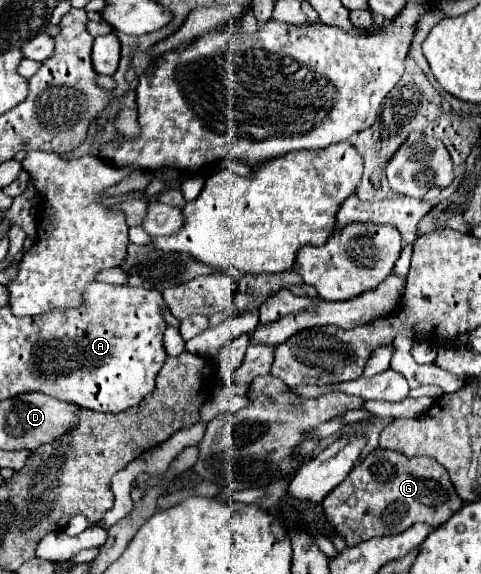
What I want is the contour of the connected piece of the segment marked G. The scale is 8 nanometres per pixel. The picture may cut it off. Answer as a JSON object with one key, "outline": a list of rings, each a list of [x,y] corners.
{"outline":[[[375,449],[369,453],[327,499],[323,509],[333,527],[345,537],[349,545],[359,541],[401,533],[413,523],[429,523],[431,527],[443,525],[463,501],[453,489],[449,473],[431,457],[405,457],[395,451]]]}

